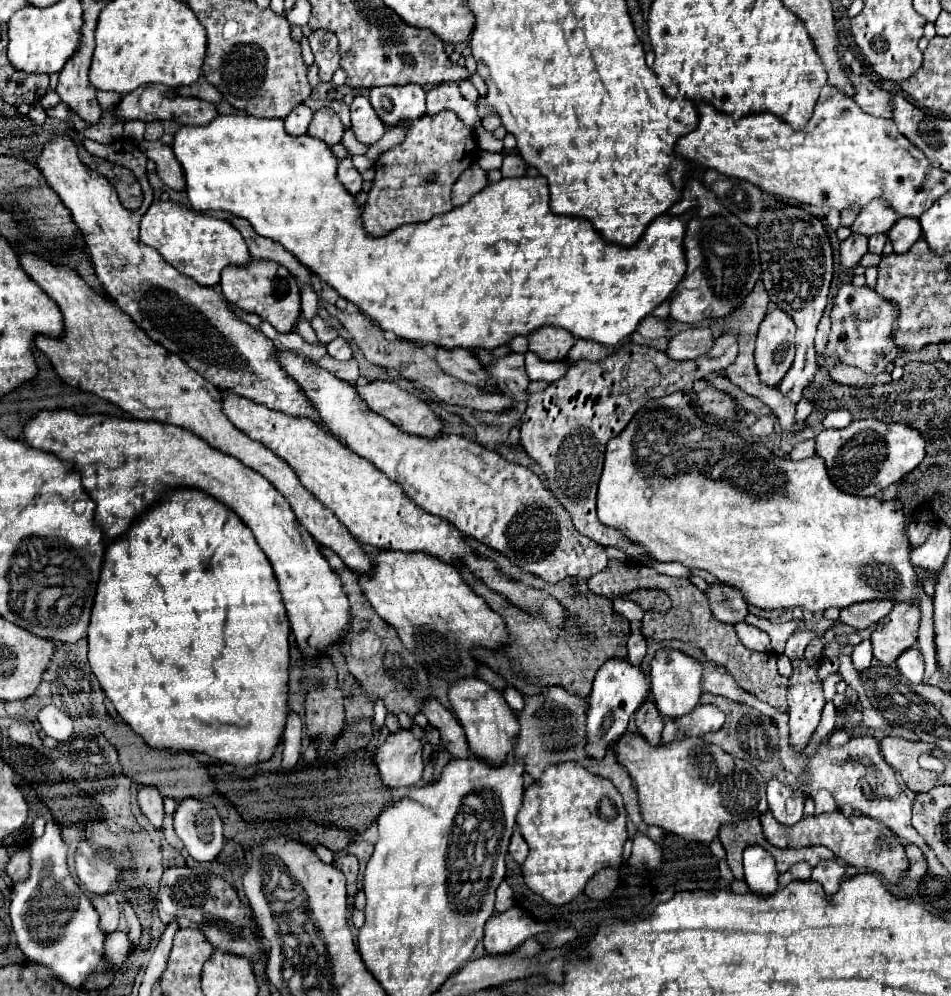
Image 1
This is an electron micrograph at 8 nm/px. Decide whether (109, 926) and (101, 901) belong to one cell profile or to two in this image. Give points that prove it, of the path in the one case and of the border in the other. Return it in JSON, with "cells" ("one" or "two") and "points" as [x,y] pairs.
{"cells":"one","points":[[108,914]]}

